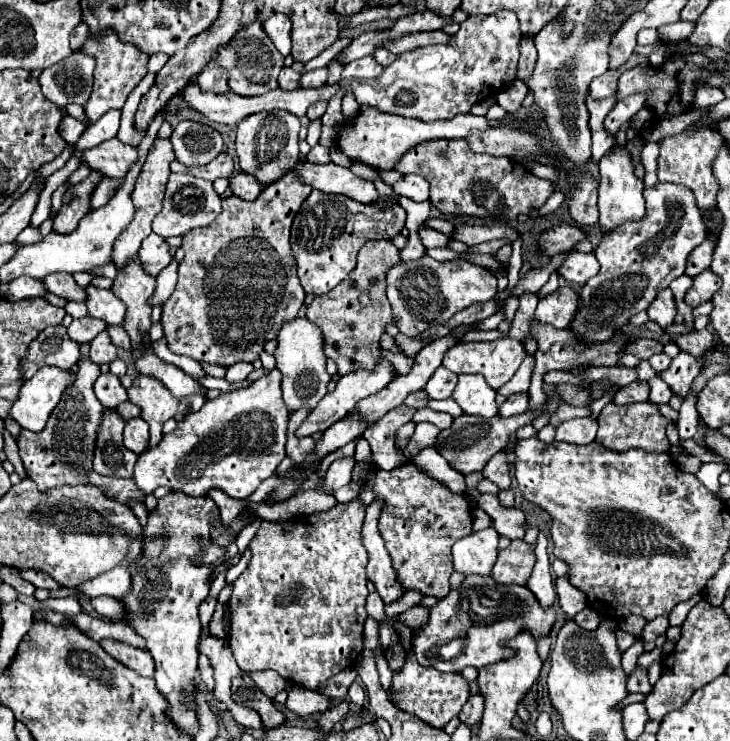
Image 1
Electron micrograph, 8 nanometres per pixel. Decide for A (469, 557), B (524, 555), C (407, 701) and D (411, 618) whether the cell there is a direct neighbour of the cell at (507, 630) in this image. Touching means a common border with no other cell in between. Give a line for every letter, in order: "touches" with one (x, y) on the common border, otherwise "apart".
A: touches (477, 574)
B: touches (506, 583)
C: touches (431, 666)
D: touches (424, 622)

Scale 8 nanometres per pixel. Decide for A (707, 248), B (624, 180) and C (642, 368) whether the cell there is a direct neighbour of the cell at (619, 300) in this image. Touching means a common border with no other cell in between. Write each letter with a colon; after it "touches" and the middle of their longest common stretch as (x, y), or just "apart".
A: touches (691, 251)
B: touches (633, 220)
C: apart

